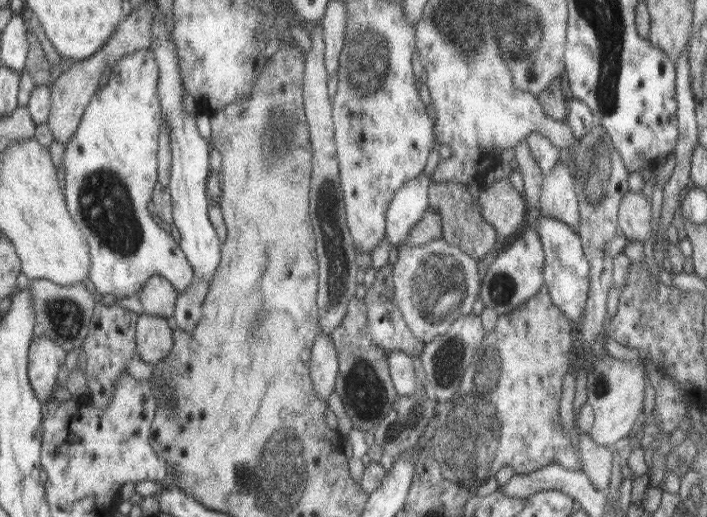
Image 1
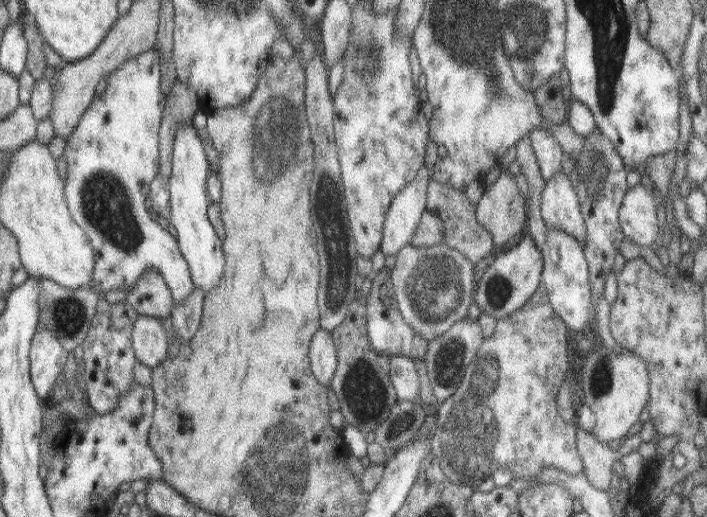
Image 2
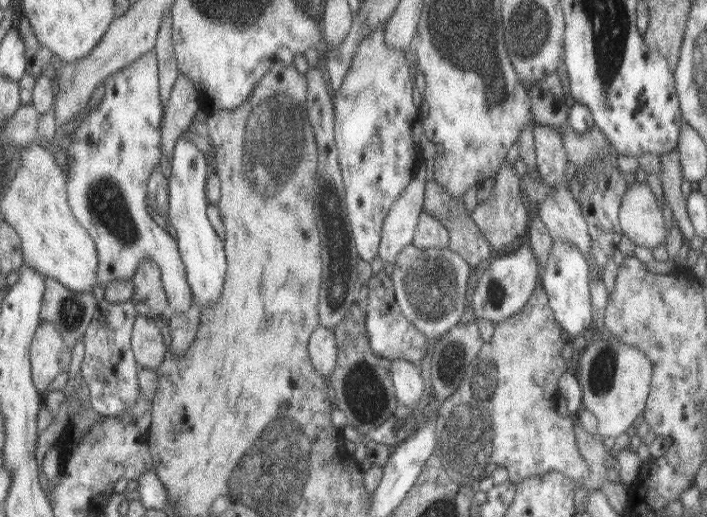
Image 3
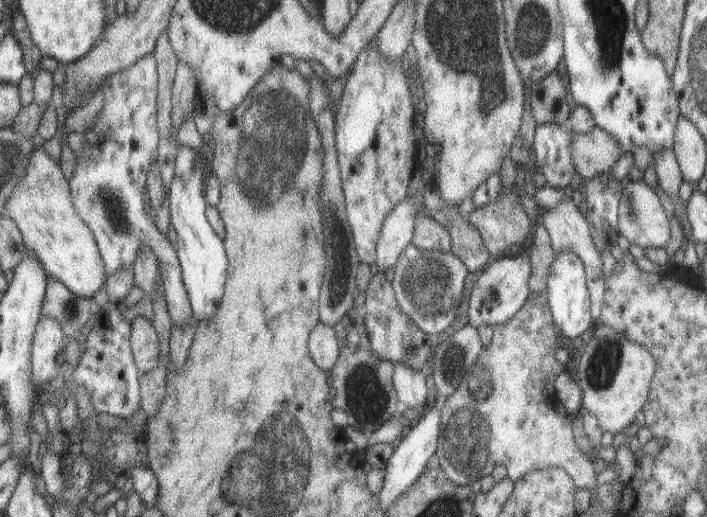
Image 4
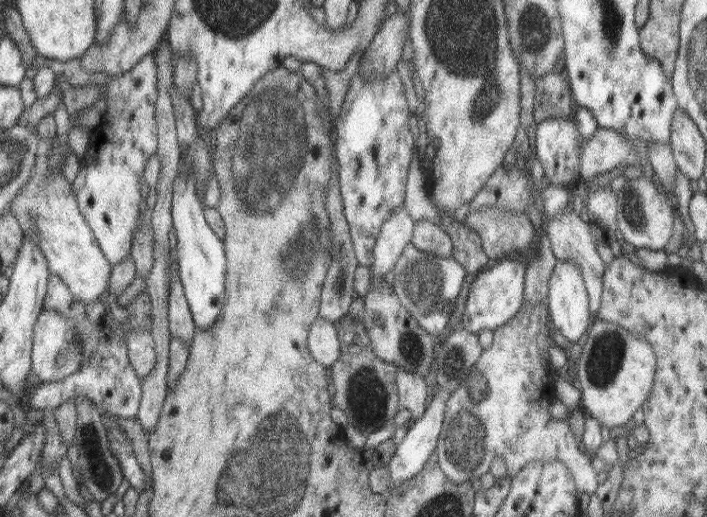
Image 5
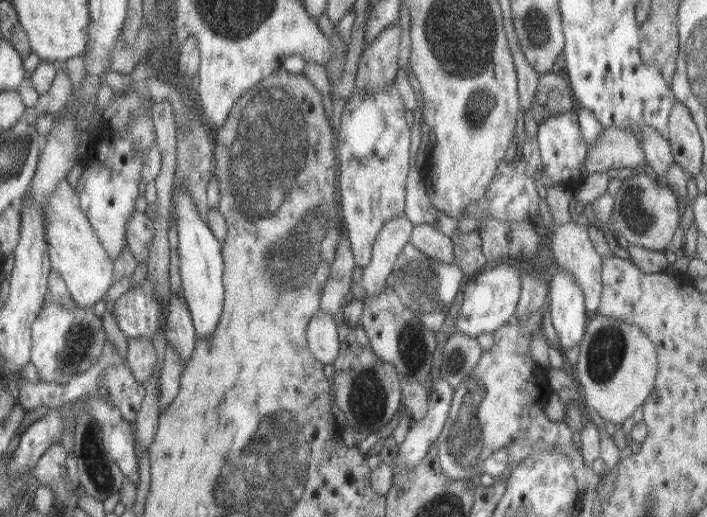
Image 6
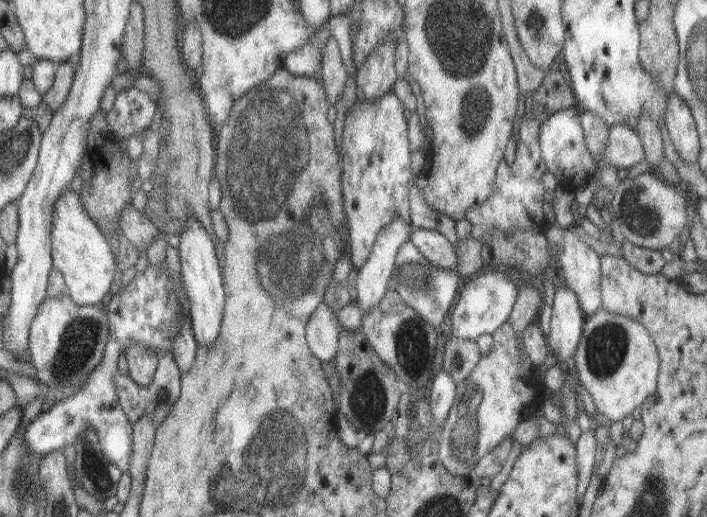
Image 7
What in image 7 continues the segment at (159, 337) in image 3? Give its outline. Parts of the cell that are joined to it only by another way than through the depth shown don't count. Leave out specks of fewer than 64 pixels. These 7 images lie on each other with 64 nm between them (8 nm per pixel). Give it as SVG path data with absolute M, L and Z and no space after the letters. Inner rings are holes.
M135 344L133 348L127 348L127 364L129 364L129 376L137 386L149 386L159 370L159 358L151 348L145 348L143 344Z

